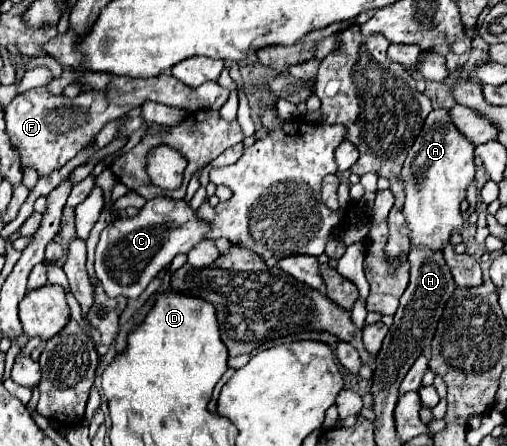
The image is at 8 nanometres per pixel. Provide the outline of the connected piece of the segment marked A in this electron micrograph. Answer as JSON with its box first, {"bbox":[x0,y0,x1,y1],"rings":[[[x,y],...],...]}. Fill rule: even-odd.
{"bbox":[402,111,474,251],"rings":[[[432,111],[424,127],[410,147],[402,165],[402,181],[406,191],[404,219],[410,229],[410,243],[414,247],[430,247],[442,251],[450,243],[452,233],[462,231],[464,217],[460,203],[466,199],[466,191],[474,181],[474,145],[464,139],[452,125],[446,111]]]}

